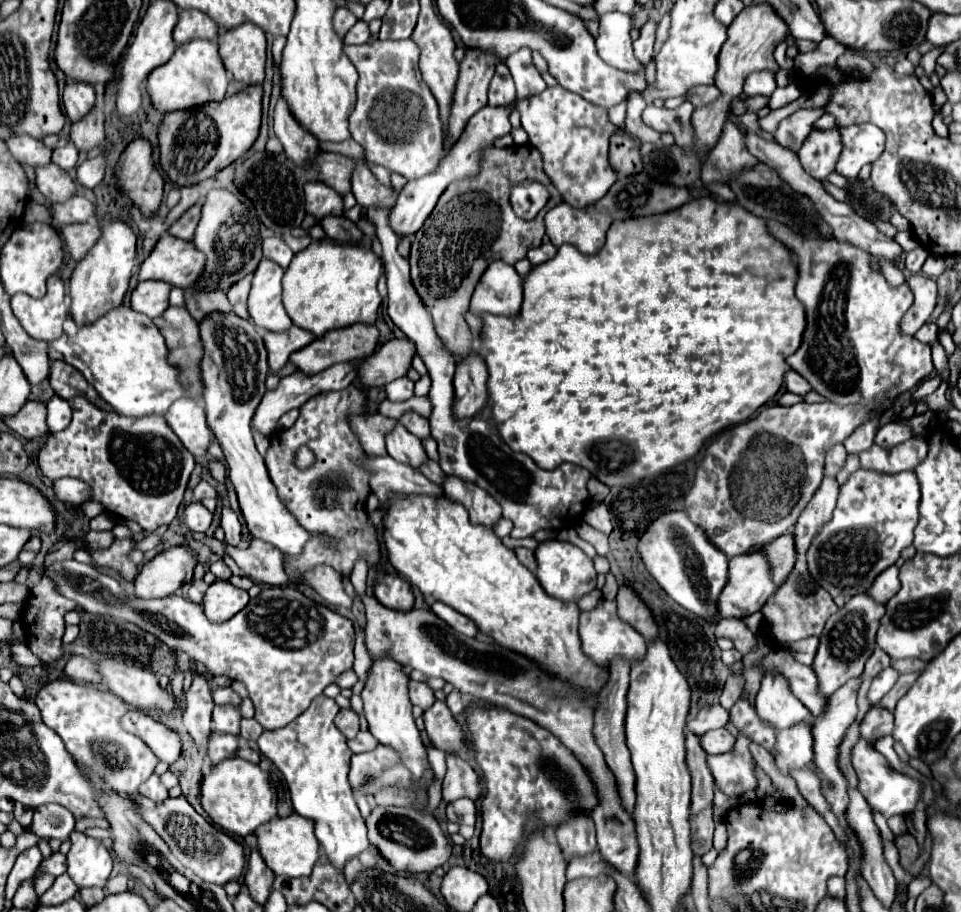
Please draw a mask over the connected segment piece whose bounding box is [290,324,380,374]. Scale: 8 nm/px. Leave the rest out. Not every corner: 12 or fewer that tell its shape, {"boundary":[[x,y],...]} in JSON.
{"boundary":[[372,324],[330,330],[290,360],[306,374],[370,356]]}

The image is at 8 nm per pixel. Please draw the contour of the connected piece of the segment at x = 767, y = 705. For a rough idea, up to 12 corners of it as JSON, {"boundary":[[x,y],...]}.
{"boundary":[[764,676],[756,714],[774,730],[812,718],[782,676]]}

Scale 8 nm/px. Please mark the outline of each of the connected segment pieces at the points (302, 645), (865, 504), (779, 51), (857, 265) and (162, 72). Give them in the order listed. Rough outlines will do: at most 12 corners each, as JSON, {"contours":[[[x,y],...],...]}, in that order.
{"contours":[[[76,560],[38,574],[240,680],[284,728],[354,662],[352,622],[290,584],[214,624]],[[856,470],[808,550],[832,598],[912,544],[914,472]],[[784,41],[775,48],[774,58],[781,69],[794,67],[787,57],[787,43]],[[767,220],[806,310],[788,364],[826,400],[880,406],[934,370],[914,302],[870,254]],[[190,40],[146,78],[162,112],[222,100],[212,40]]]}

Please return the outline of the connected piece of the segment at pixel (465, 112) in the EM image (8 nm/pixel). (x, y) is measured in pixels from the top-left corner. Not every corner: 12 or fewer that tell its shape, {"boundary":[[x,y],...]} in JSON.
{"boundary":[[474,48],[460,62],[444,146],[486,106],[494,56]]}

